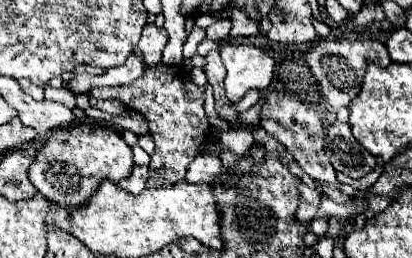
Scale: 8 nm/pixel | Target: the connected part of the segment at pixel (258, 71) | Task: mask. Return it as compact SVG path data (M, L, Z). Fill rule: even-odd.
M223 44L219 48L221 60L227 68L225 76L225 92L231 102L239 102L243 92L251 88L269 86L275 70L273 58L255 46L245 44Z

